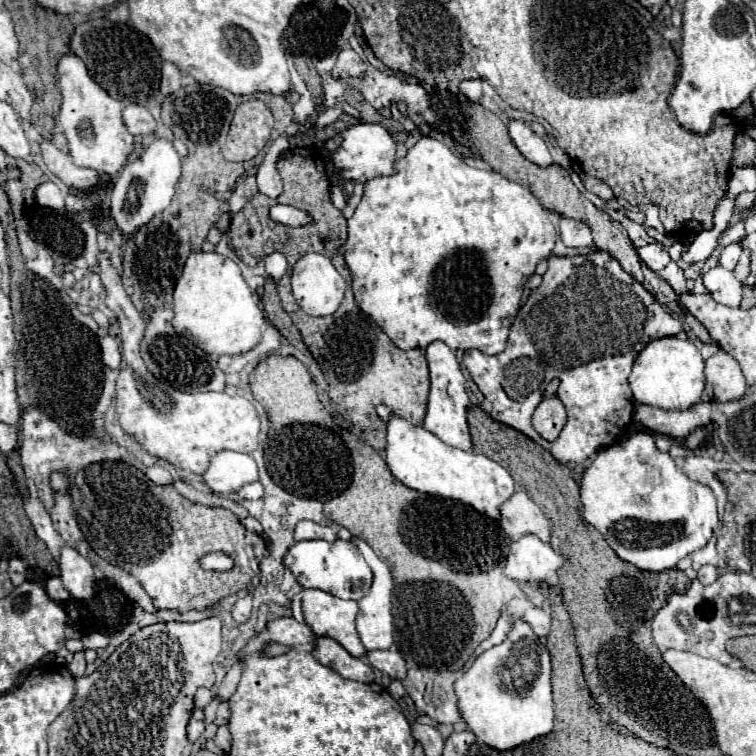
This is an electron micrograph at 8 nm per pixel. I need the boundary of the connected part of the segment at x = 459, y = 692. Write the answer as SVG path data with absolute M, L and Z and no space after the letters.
M525 584L524 587L530 587L526 595L516 595L502 607L502 613L512 613L512 620L516 617L510 635L500 645L478 655L472 667L468 667L454 683L460 717L476 735L478 743L484 743L496 751L510 751L532 741L534 737L548 735L554 725L550 655L530 625L522 621L530 607L537 607L528 599L532 598L532 585Z

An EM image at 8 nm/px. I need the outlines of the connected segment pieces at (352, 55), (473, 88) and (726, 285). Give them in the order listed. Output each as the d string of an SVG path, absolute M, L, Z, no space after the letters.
M346 49L338 55L338 61L332 69L332 77L346 79L346 77L364 77L366 75L366 63L358 57L354 49Z
M466 79L466 81L460 83L460 91L470 101L480 101L480 97L482 97L482 81L480 79Z
M718 267L714 271L706 271L702 275L702 281L716 303L722 303L726 307L740 307L742 283L732 275L732 271Z

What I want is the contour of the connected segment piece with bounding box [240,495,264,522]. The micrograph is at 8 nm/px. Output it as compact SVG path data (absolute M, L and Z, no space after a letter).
M262 495L260 499L242 499L240 503L248 510L250 516L254 517L260 522L264 508L264 495Z

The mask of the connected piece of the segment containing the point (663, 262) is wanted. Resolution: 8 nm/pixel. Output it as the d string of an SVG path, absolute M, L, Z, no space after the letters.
M644 245L644 247L638 247L636 253L652 271L664 269L670 261L670 255L660 245Z

